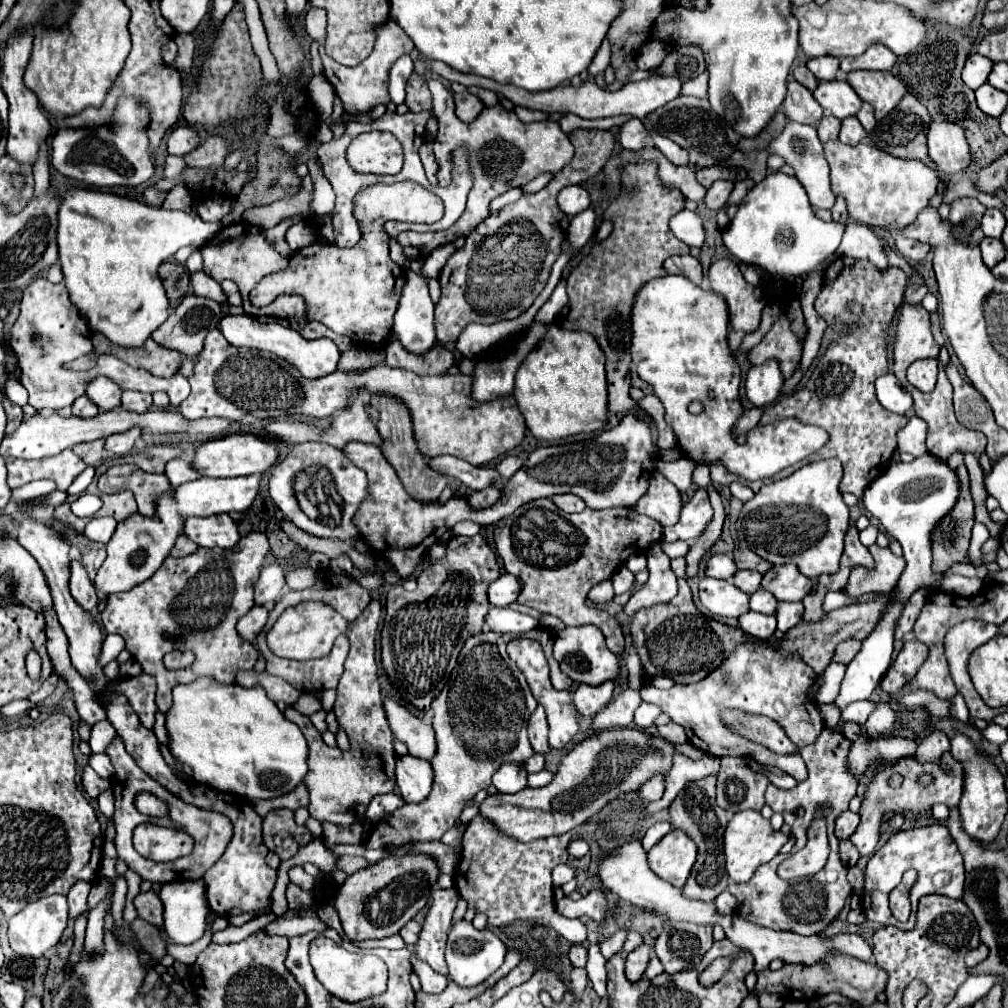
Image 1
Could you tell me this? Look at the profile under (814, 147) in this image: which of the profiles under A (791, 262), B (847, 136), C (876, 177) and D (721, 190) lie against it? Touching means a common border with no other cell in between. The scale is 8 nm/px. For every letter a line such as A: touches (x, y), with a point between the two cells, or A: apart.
A: touches (805, 192)
B: apart
C: touches (828, 171)
D: apart

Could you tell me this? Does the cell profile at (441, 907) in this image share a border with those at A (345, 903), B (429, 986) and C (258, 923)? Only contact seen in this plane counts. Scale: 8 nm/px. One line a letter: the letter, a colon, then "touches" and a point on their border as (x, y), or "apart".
A: touches (430, 893)
B: touches (428, 964)
C: apart

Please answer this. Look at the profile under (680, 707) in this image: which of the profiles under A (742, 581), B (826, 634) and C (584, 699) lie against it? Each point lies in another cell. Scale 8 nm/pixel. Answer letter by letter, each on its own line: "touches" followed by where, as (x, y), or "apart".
A: apart
B: touches (802, 659)
C: apart

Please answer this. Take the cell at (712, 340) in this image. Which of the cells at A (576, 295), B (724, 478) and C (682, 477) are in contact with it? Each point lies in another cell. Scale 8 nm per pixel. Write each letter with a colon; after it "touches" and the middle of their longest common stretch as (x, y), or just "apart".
A: touches (630, 317)
B: touches (725, 468)
C: touches (690, 459)

